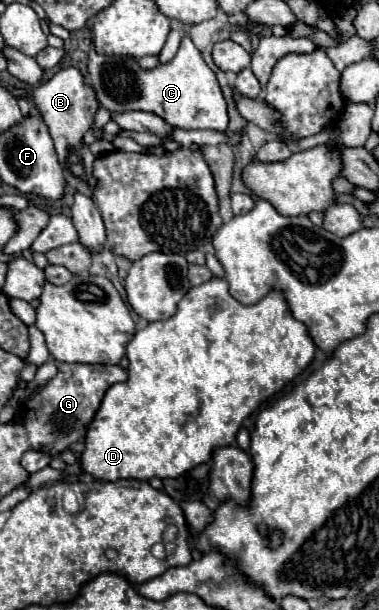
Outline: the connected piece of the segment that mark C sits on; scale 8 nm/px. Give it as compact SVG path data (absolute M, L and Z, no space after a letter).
M183 37L177 55L153 69L143 69L135 57L101 55L95 49L89 51L87 83L93 87L101 107L111 113L125 111L149 111L165 119L171 127L179 129L217 129L225 131L227 103L221 95L215 73L205 65L199 49L189 37Z

